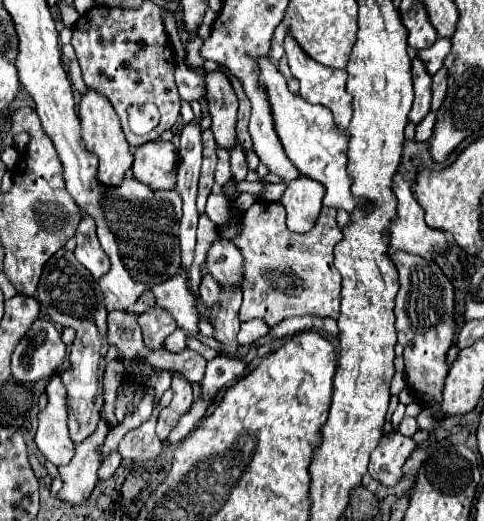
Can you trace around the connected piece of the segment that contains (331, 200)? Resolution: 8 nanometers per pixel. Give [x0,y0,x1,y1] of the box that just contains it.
[260,58,364,212]

